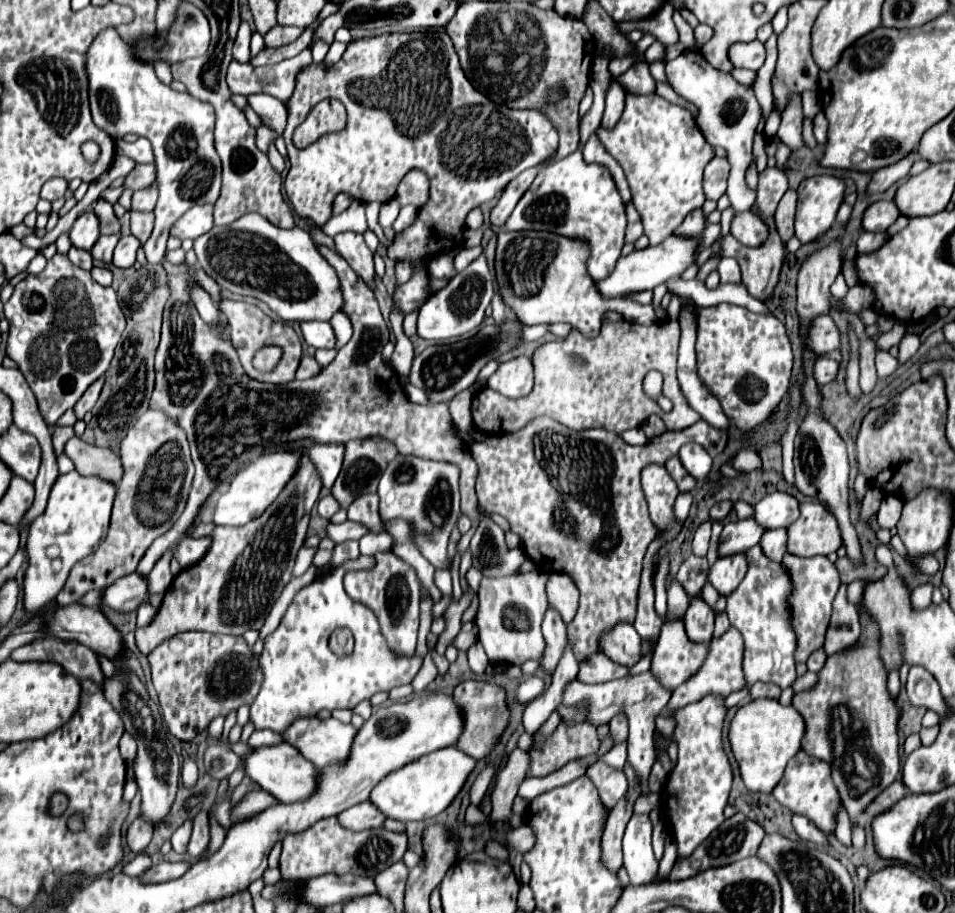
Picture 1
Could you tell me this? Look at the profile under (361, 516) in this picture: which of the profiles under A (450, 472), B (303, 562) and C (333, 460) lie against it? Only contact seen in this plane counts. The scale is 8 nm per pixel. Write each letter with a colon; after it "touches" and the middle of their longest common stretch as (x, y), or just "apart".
A: touches (378, 506)
B: apart
C: apart

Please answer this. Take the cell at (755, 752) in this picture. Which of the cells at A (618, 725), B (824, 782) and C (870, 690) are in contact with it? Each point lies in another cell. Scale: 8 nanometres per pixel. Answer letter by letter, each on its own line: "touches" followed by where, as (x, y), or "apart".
A: apart
B: touches (784, 769)
C: touches (804, 724)

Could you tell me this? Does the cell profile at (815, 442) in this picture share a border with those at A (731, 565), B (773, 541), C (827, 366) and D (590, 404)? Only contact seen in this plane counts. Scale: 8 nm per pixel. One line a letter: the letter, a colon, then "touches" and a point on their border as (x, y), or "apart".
A: apart
B: apart
C: touches (812, 376)
D: apart

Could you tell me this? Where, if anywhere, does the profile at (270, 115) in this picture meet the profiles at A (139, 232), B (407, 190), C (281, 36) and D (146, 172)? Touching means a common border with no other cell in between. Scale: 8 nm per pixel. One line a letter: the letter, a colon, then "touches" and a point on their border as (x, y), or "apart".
A: apart
B: apart
C: apart
D: apart

